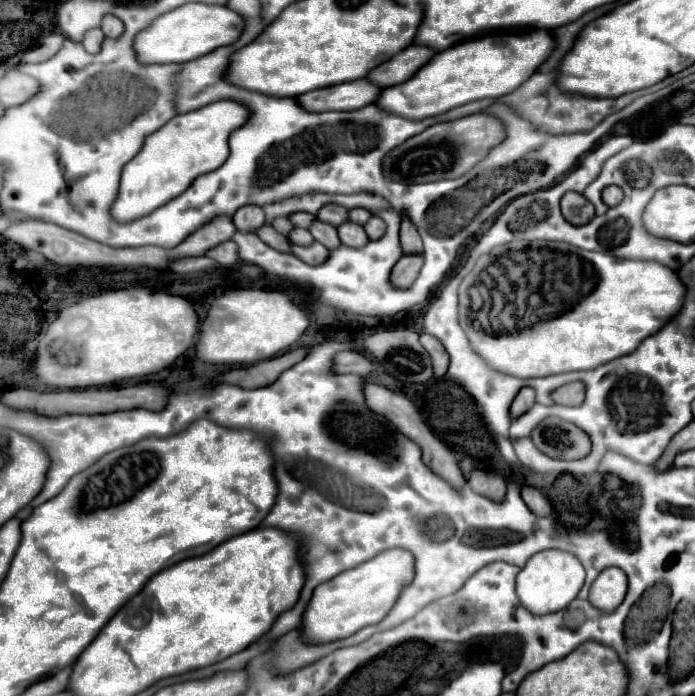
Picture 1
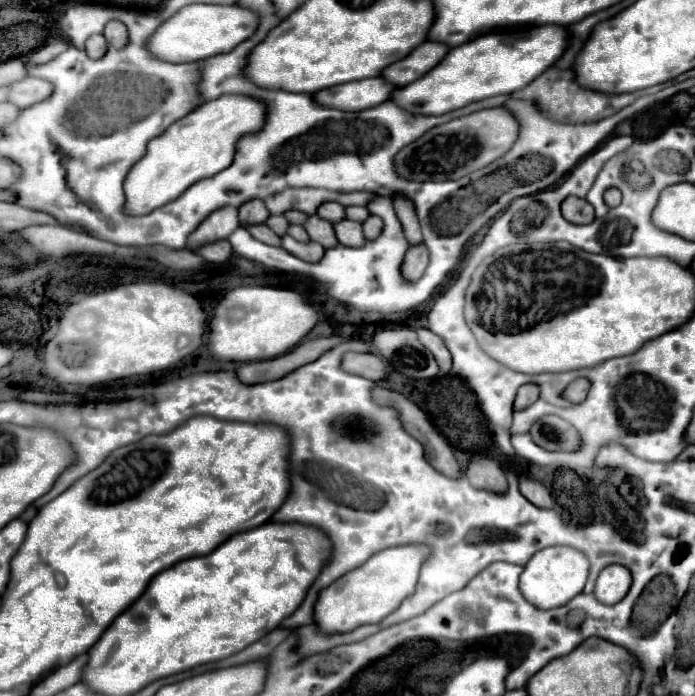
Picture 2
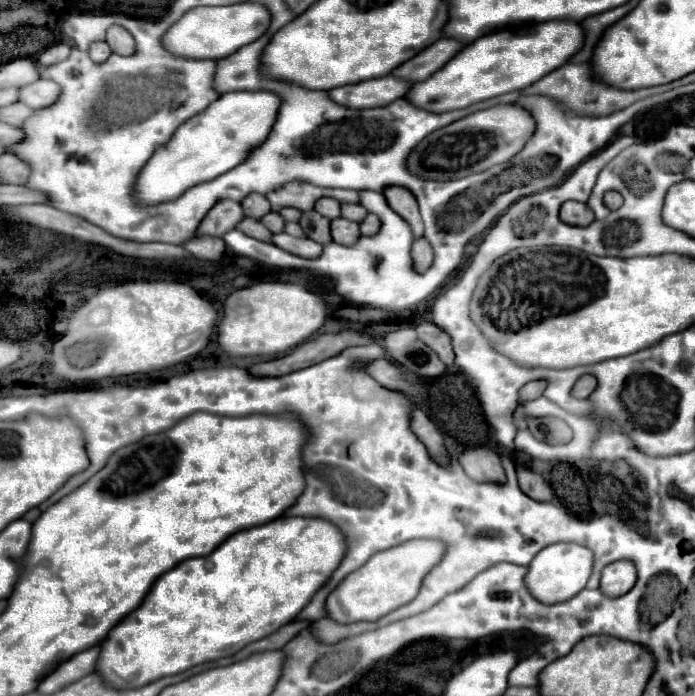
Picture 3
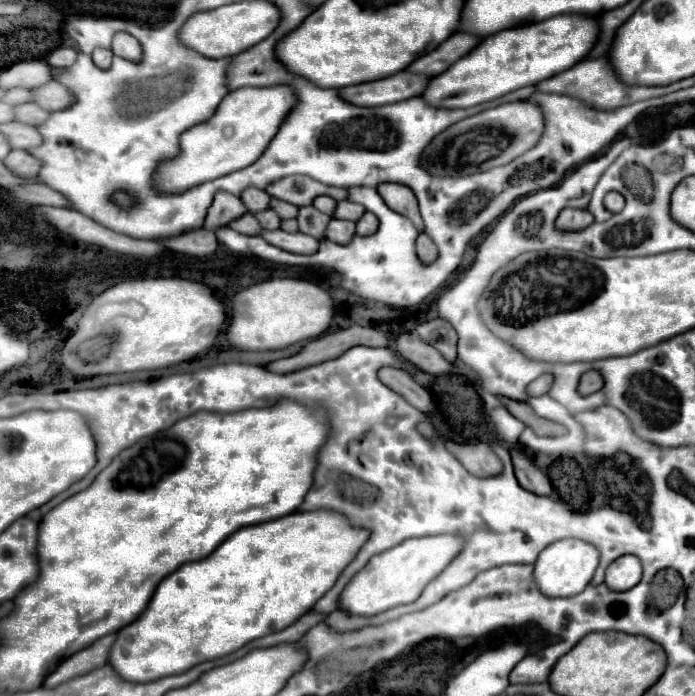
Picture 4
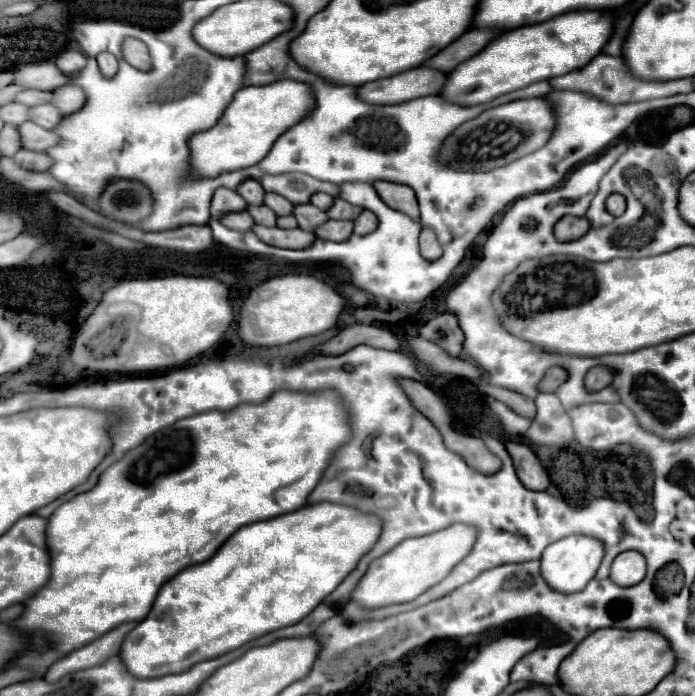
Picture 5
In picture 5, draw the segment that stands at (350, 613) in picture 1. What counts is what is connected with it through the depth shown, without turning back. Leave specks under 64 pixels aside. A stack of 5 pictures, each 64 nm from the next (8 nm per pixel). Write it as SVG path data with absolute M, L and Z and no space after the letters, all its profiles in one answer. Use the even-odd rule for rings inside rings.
M452 524L434 534L426 534L420 538L408 538L396 548L392 548L392 552L376 558L370 564L368 572L356 586L352 600L360 602L366 608L380 608L380 606L398 604L398 602L412 602L422 592L426 592L430 586L444 580L450 574L450 570L460 560L464 560L464 556L470 554L474 542L476 542L476 528L468 524Z

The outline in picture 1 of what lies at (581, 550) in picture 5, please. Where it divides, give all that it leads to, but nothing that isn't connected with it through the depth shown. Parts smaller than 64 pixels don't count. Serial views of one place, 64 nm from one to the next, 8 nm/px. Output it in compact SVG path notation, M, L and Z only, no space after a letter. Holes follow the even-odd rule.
M556 548L542 550L536 552L520 570L516 578L516 594L522 606L528 608L532 614L550 614L550 612L564 610L578 596L584 578L586 578L584 566L572 552L556 550Z

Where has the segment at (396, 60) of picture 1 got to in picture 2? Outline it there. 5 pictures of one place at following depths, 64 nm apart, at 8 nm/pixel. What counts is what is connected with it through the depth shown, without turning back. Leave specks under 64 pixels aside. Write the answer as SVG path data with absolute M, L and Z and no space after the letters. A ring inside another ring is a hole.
M428 40L420 44L410 56L390 64L382 72L382 78L388 78L388 82L396 86L404 86L404 84L410 84L412 80L420 80L420 76L432 70L440 62L440 58L448 54L448 50L450 50L448 44Z

